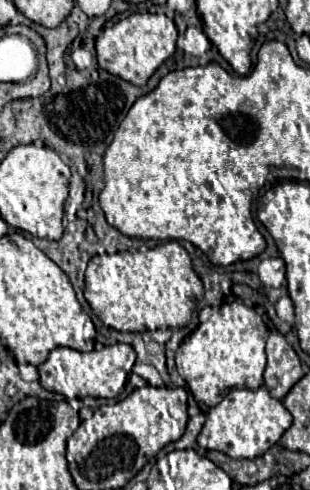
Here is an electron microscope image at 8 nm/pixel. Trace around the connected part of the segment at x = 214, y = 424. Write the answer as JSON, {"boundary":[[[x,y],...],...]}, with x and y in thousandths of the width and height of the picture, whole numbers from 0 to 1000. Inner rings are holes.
{"boundary":[[[852,788],[819,796],[742,796],[723,816],[671,841],[665,865],[639,890],[658,918],[710,918],[742,935],[826,935],[884,910],[903,890],[935,873],[942,845],[916,824],[865,804]]]}

